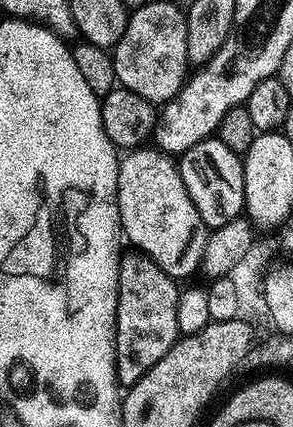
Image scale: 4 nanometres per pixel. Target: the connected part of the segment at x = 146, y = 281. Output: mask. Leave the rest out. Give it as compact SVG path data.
M138 251L124 252L119 258L117 323L115 324L115 379L130 387L154 367L173 347L181 334L177 327L177 299L180 286L153 259Z

